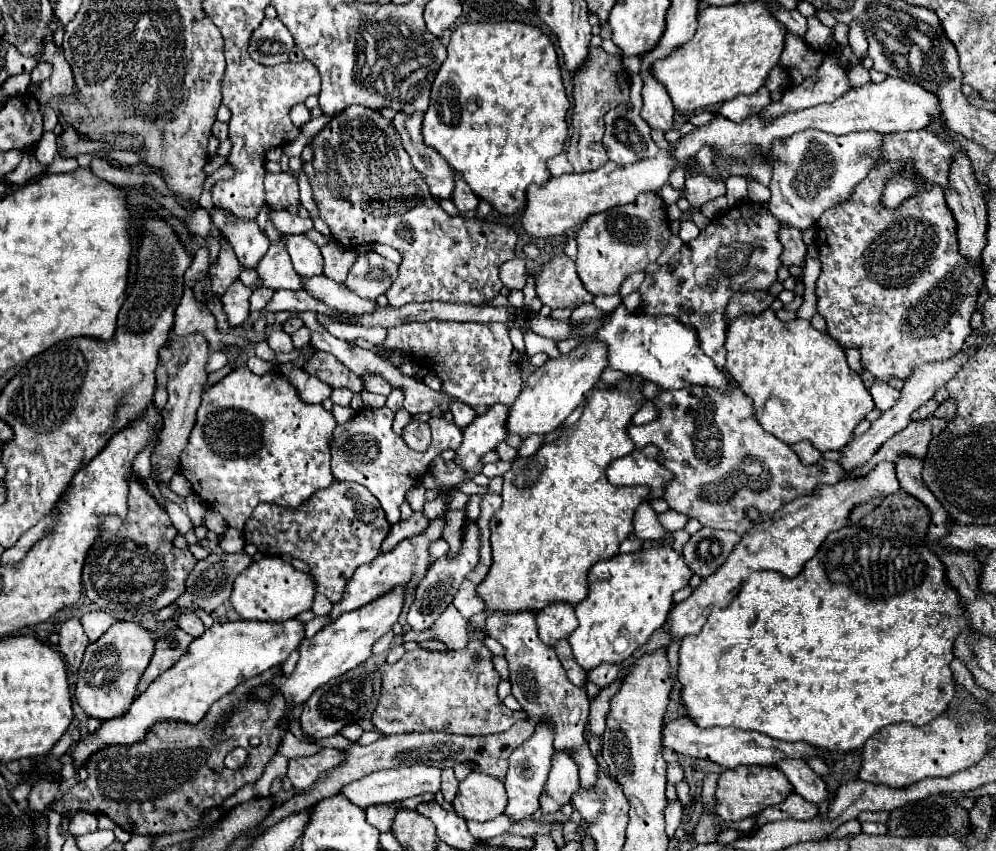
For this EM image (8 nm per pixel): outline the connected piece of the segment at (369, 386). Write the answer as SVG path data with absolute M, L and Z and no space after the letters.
M365 376L363 382L365 382L365 390L381 394L381 396L389 396L393 390L391 384L387 384L387 380L383 380L381 376Z

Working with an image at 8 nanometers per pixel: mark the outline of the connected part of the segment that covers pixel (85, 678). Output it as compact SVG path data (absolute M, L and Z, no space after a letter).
M115 622L97 642L87 646L77 672L75 698L91 718L109 720L121 716L137 698L137 684L153 656L155 638L135 622Z

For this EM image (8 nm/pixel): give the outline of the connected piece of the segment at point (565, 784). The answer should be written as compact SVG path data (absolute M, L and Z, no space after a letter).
M555 752L551 756L551 770L545 790L539 798L543 812L559 810L579 790L579 766L569 752Z

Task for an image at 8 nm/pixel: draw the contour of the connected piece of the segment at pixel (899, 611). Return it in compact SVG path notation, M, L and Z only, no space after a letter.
M845 526L827 536L827 540L805 564L799 576L787 578L779 572L753 572L727 608L715 608L701 632L683 638L679 648L677 674L681 682L681 698L685 702L687 716L691 716L701 728L733 726L741 730L755 730L785 742L807 742L829 752L851 752L859 750L867 742L867 738L871 738L887 724L911 720L911 724L915 726L925 726L947 710L949 702L955 696L955 678L949 666L953 660L953 646L957 636L969 628L971 624L965 616L965 610L961 608L961 598L957 590L947 582L945 564L937 558L935 552L931 552L925 544L905 542L897 532Z

